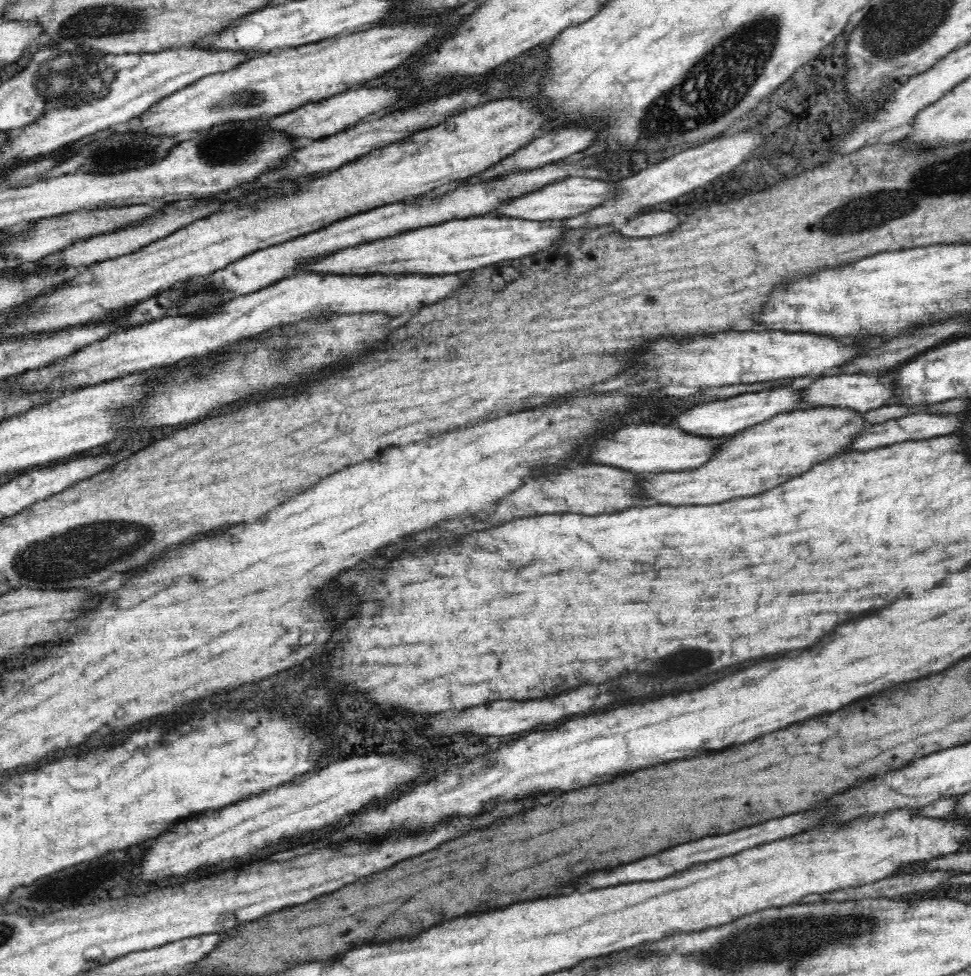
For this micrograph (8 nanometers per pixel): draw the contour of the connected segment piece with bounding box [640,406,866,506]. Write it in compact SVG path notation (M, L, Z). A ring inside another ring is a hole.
M820 406L812 410L796 410L790 414L780 414L772 420L766 420L758 428L752 428L740 436L734 436L726 442L708 464L684 470L668 472L642 480L640 488L646 498L656 500L658 504L688 506L688 504L718 504L724 500L740 496L756 496L768 488L780 486L794 476L808 472L814 464L820 464L839 455L846 446L852 444L856 434L864 432L866 420L860 412L850 408Z

